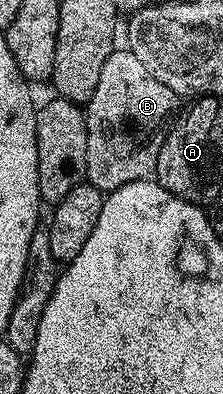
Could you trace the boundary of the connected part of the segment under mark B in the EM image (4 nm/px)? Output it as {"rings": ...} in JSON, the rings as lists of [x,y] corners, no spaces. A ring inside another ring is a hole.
{"rings":[[[116,48],[109,55],[109,59],[105,59],[105,67],[101,67],[101,79],[97,79],[97,87],[85,103],[87,119],[86,184],[102,189],[104,194],[108,194],[117,187],[125,187],[125,183],[148,180],[154,174],[161,143],[165,143],[167,133],[180,112],[179,101],[180,98],[176,93],[169,87],[165,87],[165,83],[161,83],[161,79],[154,77],[149,71],[149,67],[145,63],[141,63],[141,59],[137,59],[137,55],[133,55],[130,48]]]}

